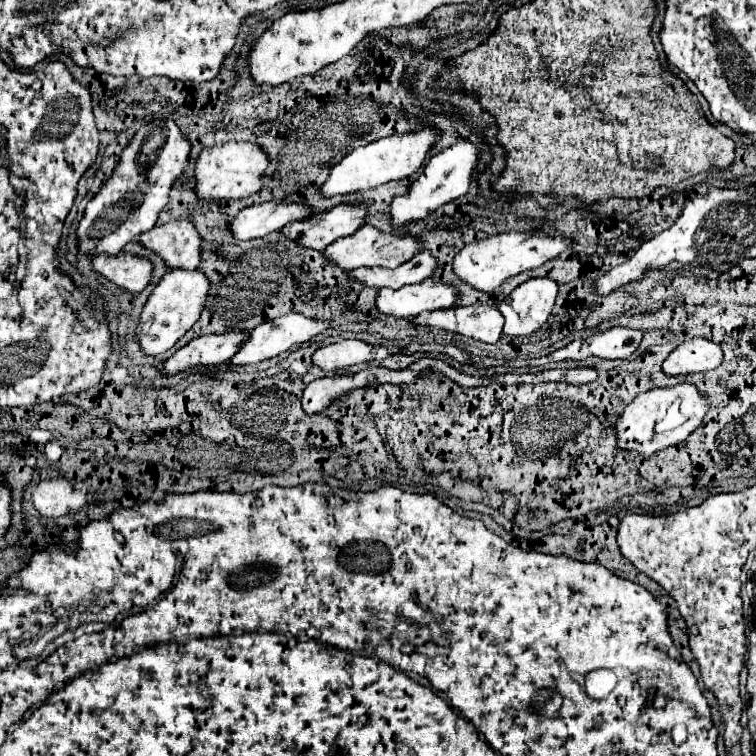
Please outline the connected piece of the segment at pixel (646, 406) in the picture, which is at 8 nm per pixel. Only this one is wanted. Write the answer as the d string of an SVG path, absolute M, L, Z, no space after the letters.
M675 384L643 392L631 404L627 404L627 408L623 410L623 414L615 424L619 448L651 456L653 452L659 452L667 446L675 446L701 426L709 406L711 406L709 398L695 384Z

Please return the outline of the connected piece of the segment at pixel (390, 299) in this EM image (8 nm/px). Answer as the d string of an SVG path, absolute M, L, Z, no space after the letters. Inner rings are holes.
M423 280L419 284L407 284L399 290L381 288L377 308L395 318L415 318L425 310L451 308L459 298L459 290L441 280Z

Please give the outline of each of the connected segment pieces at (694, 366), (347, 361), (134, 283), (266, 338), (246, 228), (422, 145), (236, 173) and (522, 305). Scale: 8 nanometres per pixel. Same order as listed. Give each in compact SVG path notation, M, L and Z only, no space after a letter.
M691 338L679 344L665 360L663 370L669 376L709 372L723 362L723 350L719 344L707 338Z
M343 340L331 346L323 346L313 354L313 364L325 372L335 372L359 362L381 360L387 354L381 354L381 346L363 342L363 340Z
M101 254L93 260L93 268L117 286L135 294L147 288L153 278L153 262L135 254Z
M299 312L267 320L251 330L251 338L245 342L241 352L231 358L231 364L243 366L279 356L295 344L309 342L313 336L325 332L327 328L329 320L307 318Z
M261 202L243 208L231 220L231 232L237 240L263 238L273 230L281 230L289 220L301 220L313 214L313 208L301 202Z
M417 124L415 130L409 130L405 134L393 134L387 138L379 138L367 146L351 150L339 164L331 168L329 180L323 184L323 194L325 196L335 196L335 194L349 194L349 192L361 192L369 190L373 186L385 184L389 180L401 180L409 178L423 166L429 150L437 144L441 138L441 130L429 124Z
M229 142L213 148L205 148L197 158L197 194L205 200L239 200L247 198L263 188L263 178L269 168L267 152L255 142Z
M529 278L517 286L501 304L505 336L529 336L539 330L553 312L559 284L551 278Z

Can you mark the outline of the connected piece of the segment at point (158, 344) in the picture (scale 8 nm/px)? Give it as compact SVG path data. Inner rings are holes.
M177 268L177 270L167 272L161 278L161 282L155 286L155 290L151 292L151 296L141 312L141 324L137 328L137 338L139 338L141 350L145 354L153 354L153 356L169 350L199 320L203 308L207 306L209 288L211 288L211 280L199 268L195 268L195 270Z

